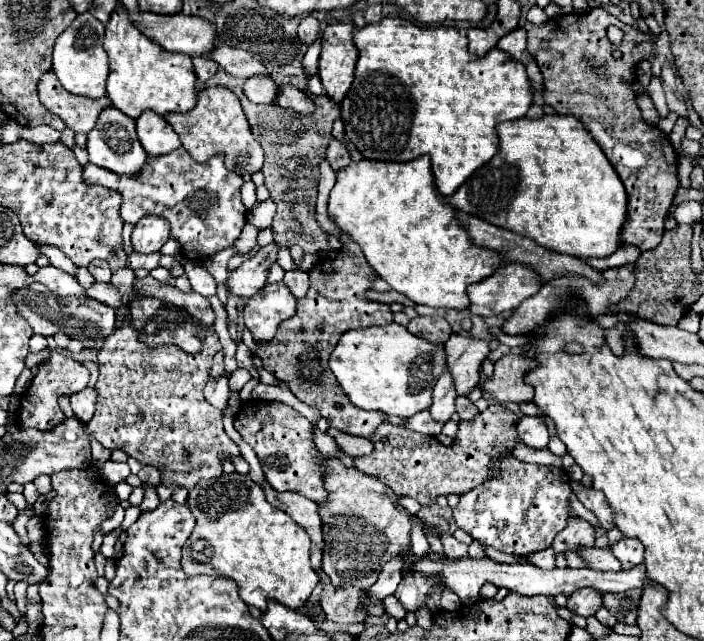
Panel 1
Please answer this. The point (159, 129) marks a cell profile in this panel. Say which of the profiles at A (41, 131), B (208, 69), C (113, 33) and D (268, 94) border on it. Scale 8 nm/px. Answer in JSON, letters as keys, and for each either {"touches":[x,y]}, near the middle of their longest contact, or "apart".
{"A":"apart","B":"apart","C":{"touches":[150,110]},"D":"apart"}

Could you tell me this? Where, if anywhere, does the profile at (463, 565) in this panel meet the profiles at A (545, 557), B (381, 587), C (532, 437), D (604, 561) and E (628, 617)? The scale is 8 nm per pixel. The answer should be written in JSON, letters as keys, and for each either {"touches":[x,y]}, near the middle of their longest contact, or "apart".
{"A":{"touches":[538,566]},"B":{"touches":[399,583]},"C":"apart","D":{"touches":[603,569]},"E":{"touches":[622,591]}}

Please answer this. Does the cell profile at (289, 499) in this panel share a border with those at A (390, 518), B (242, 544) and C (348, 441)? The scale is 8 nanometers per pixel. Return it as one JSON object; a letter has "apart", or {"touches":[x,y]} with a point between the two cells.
{"A":{"touches":[323,536]},"B":{"touches":[295,522]},"C":"apart"}

